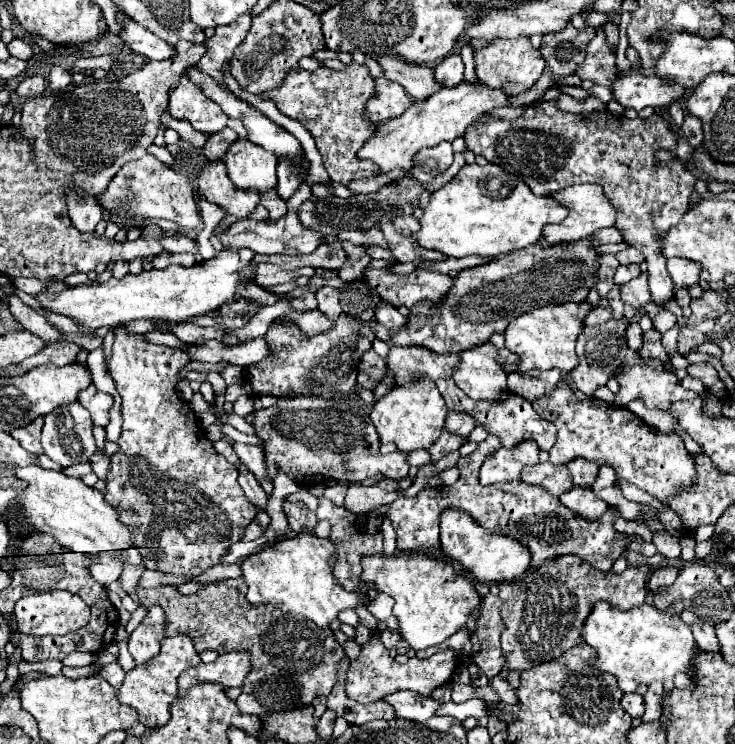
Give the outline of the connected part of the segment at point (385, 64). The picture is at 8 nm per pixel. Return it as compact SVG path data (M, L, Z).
M382 56L382 58L378 58L378 62L382 64L382 68L386 72L384 76L392 82L402 84L414 100L426 100L428 96L432 96L434 92L438 92L442 88L442 84L436 84L434 68L430 68L430 66L406 64L392 56Z

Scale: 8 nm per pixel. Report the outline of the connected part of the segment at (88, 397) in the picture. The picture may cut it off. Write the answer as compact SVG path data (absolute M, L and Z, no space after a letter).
M90 384L86 390L80 392L78 402L88 408L92 422L98 426L106 426L110 424L110 408L114 406L114 398L106 392L100 392L94 388L94 384Z

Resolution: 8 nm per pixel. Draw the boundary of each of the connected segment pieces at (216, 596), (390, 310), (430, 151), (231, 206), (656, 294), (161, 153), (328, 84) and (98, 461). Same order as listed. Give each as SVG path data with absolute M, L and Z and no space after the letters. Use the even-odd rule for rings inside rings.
M232 578L232 580L222 580L222 582L212 582L200 588L192 596L182 596L174 586L160 586L156 588L158 604L166 612L166 634L168 636L178 636L186 634L194 640L196 650L216 650L218 654L228 654L228 652L240 652L246 650L252 656L252 668L244 680L242 694L238 696L236 704L242 712L256 714L256 716L266 716L266 714L276 714L276 712L288 712L292 708L300 706L310 706L316 696L328 696L330 690L334 688L338 680L338 664L344 660L344 648L336 642L334 632L330 628L316 628L312 620L304 620L304 616L292 616L280 612L280 608L264 606L264 604L250 604L246 600L246 584L242 582L244 578Z
M382 302L380 308L376 308L376 320L392 332L398 332L400 328L404 328L404 324L408 324L408 318L388 302Z
M442 142L433 148L424 148L416 154L416 162L412 168L412 176L420 182L432 182L438 174L444 174L452 164L452 146L450 142Z
M220 160L210 162L208 168L200 170L198 190L204 200L226 210L228 216L248 218L260 204L260 194L250 190L238 190L226 176L226 168Z
M538 98L536 102L532 102L530 106L526 106L524 108L524 112L522 112L522 116L520 118L516 118L516 120L502 120L502 118L496 118L496 116L492 116L492 114L484 114L484 120L476 120L476 124L470 124L470 128L468 128L468 132L464 134L464 140L466 140L466 150L470 150L470 152L474 152L476 156L484 156L488 162L492 162L492 164L500 164L504 170L508 170L508 172L512 172L512 174L516 174L516 176L520 176L520 180L524 180L528 186L530 186L530 190L536 194L536 196L550 196L550 194L554 194L554 192L558 192L558 190L562 190L562 188L566 188L566 186L572 186L572 184L586 184L586 182L594 182L594 184L600 184L602 188L604 188L604 194L610 198L610 202L620 210L620 214L616 216L616 228L620 228L620 232L624 234L624 240L630 244L630 246L636 246L642 254L644 254L644 258L646 258L646 264L648 264L648 284L650 284L650 292L652 292L652 302L656 304L656 306L660 306L660 308L664 308L668 302L672 302L672 300L676 300L676 292L674 292L674 284L672 284L672 280L670 280L670 276L668 276L668 270L666 270L666 258L664 256L660 256L660 244L656 244L656 236L664 236L664 232L668 232L668 228L670 226L674 226L674 224L678 224L680 220L682 220L682 216L684 216L684 212L688 212L688 202L690 202L690 196L694 194L694 184L696 184L696 180L698 180L698 176L690 170L690 166L686 164L686 162L682 162L682 160L678 160L676 158L676 154L674 154L674 148L676 148L676 142L678 142L678 134L670 128L670 122L668 120L664 120L660 114L654 114L654 116L650 116L650 118L646 118L646 120L642 120L642 118L634 118L634 120L630 120L630 118L626 118L626 116L616 116L616 114L612 114L612 112L608 112L608 110L604 110L604 112L592 112L592 114L570 114L570 112L562 112L558 106L556 106L556 102L554 100L544 100L544 98ZM656 148L664 148L664 150L668 150L668 152L672 152L674 154L674 160L670 160L668 164L660 164L660 168L656 168Z
M152 144L148 148L148 152L151 154L154 154L160 161L164 162L168 165L175 164L175 160L173 160L173 156L170 155L170 152L165 146L157 146L155 144Z
M352 62L342 72L336 72L330 68L318 68L314 72L294 70L286 76L280 88L262 96L272 98L278 110L302 122L310 130L320 154L324 156L324 168L330 172L336 184L344 184L348 180L371 178L378 174L372 162L360 162L356 158L358 148L374 132L374 124L370 124L364 118L364 104L374 95L374 92L375 81L370 76L368 68ZM334 110L340 110L342 114L340 120L334 114Z
M96 452L92 458L92 470L98 476L99 479L104 479L110 467L110 458L102 452Z

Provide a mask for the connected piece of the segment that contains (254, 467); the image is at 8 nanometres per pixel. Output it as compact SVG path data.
M234 442L234 450L238 454L238 458L242 460L242 464L254 472L254 476L260 480L260 486L270 494L272 492L272 480L268 480L268 466L264 464L264 448L258 446L248 446L248 444L238 444Z

